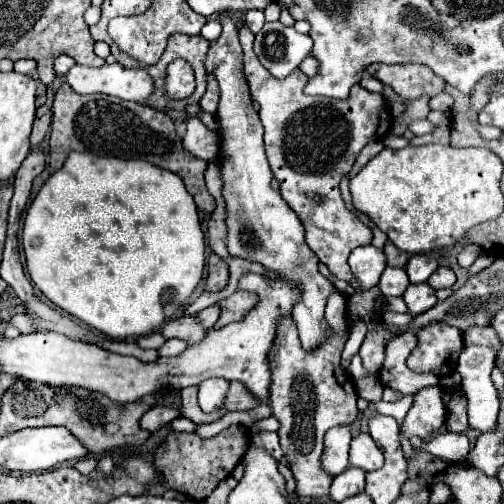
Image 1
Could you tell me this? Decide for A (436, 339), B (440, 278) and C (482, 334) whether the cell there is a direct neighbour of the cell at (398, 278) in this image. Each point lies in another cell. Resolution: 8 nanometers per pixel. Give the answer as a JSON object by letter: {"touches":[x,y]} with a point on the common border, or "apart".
{"A":"apart","B":"apart","C":"apart"}

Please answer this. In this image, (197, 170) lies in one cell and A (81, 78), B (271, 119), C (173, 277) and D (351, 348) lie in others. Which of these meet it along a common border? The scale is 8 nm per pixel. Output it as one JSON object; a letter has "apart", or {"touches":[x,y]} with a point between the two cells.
{"A":{"touches":[105,93]},"B":"apart","C":{"touches":[136,159]},"D":"apart"}

